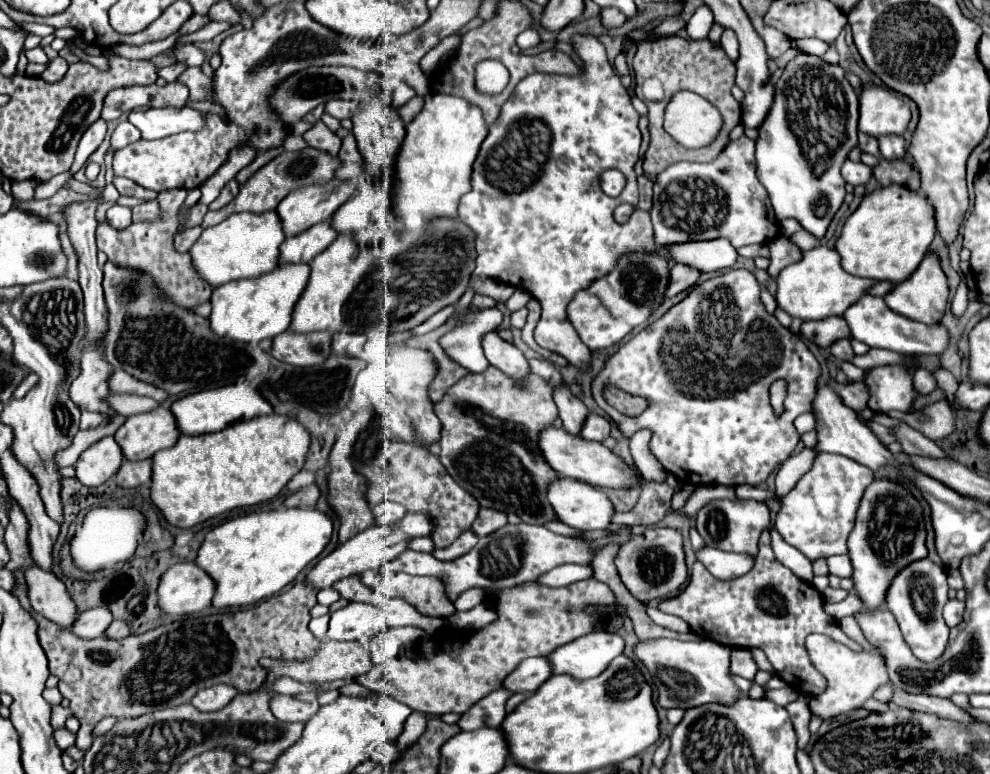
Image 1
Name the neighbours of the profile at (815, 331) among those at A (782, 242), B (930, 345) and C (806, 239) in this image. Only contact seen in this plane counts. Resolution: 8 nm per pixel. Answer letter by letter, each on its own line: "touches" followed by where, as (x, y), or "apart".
A: apart
B: touches (847, 325)
C: apart

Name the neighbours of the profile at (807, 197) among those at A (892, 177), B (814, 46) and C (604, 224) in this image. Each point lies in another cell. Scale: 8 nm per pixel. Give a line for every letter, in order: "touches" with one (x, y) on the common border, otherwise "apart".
A: apart
B: touches (812, 53)
C: apart

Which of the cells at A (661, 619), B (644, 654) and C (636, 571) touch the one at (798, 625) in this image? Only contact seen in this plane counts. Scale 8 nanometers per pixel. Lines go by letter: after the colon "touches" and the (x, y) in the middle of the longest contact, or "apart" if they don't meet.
A: touches (676, 616)
B: touches (715, 641)
C: touches (680, 589)

